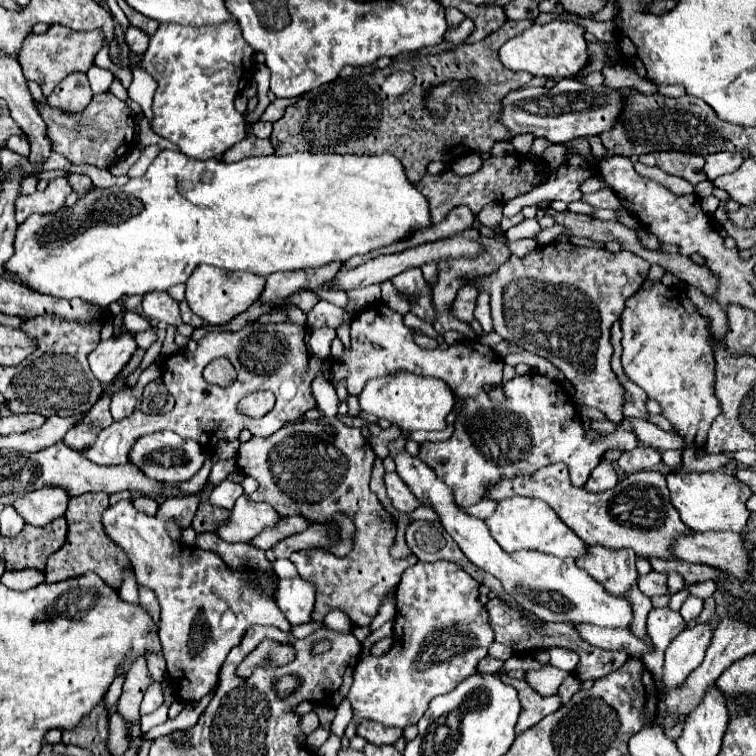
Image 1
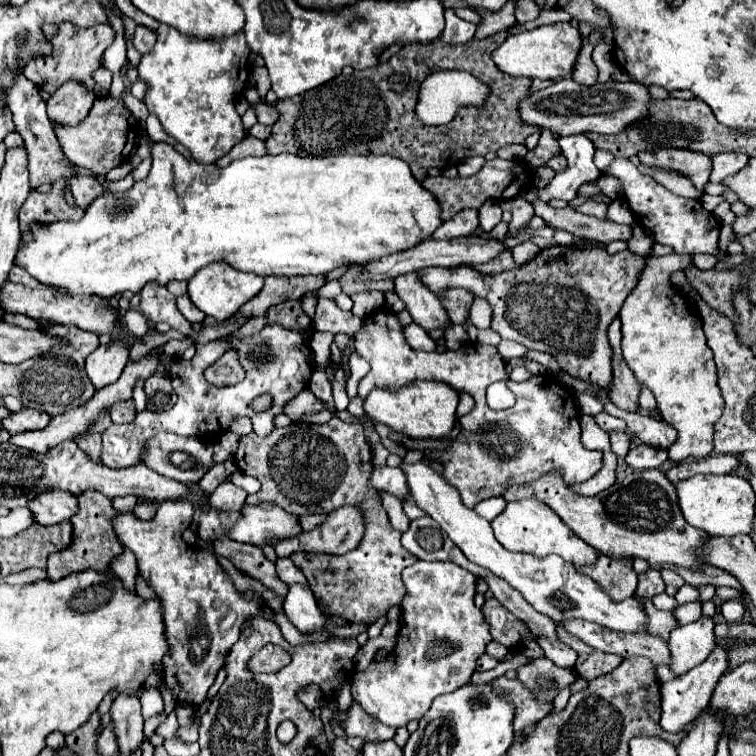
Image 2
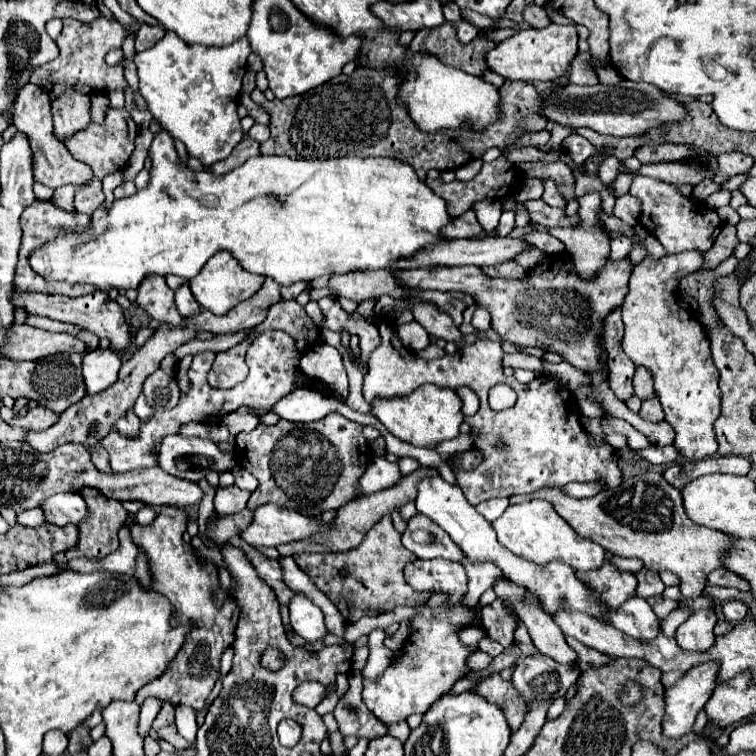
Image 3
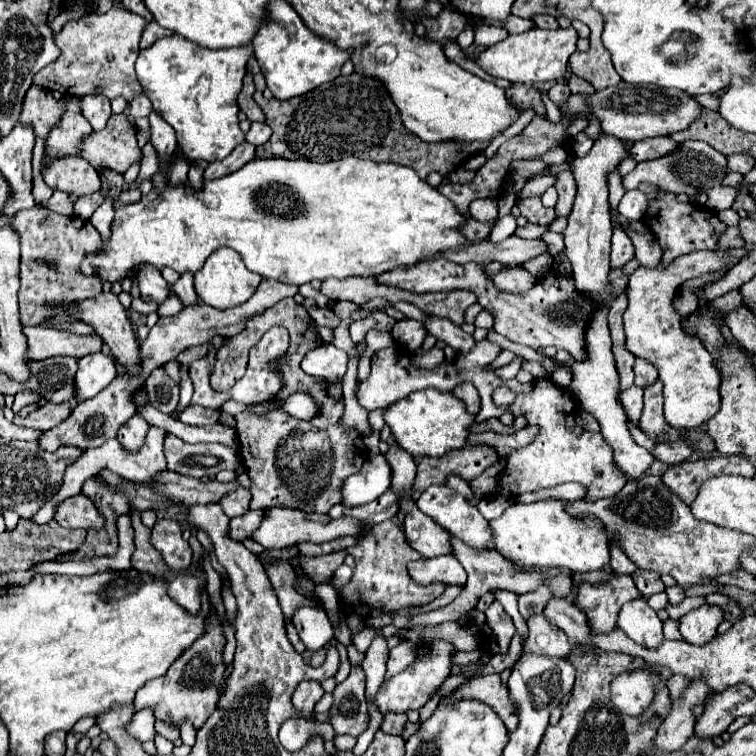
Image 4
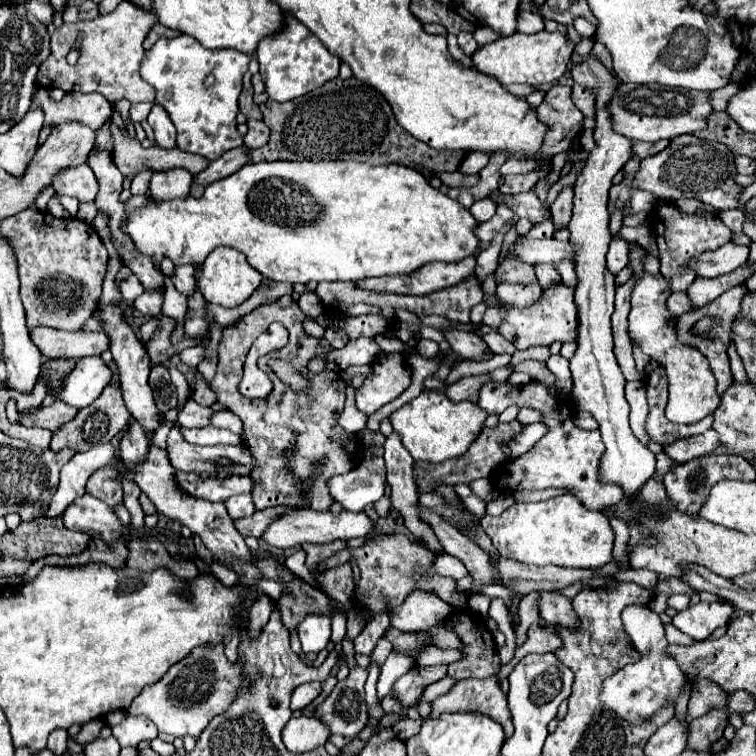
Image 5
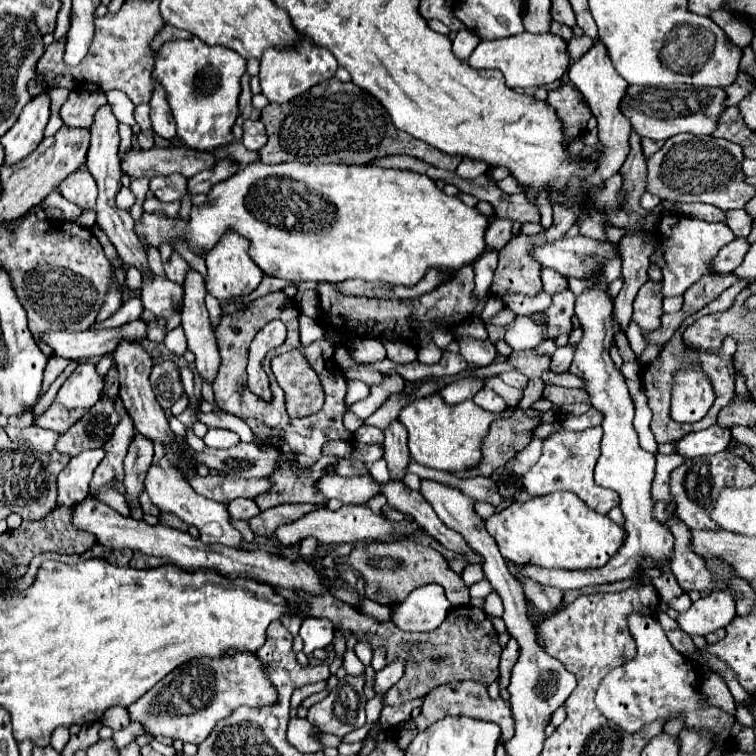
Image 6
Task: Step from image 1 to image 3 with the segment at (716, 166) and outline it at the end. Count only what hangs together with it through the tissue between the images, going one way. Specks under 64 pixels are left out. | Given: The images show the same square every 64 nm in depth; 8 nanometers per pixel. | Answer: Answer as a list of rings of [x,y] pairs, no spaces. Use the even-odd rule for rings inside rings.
[[[742,152],[720,154],[718,160],[720,160],[720,174],[724,178],[730,178],[730,176],[742,174],[742,172],[748,172],[752,168],[752,164],[754,164],[754,158],[748,156],[748,154],[742,154]]]

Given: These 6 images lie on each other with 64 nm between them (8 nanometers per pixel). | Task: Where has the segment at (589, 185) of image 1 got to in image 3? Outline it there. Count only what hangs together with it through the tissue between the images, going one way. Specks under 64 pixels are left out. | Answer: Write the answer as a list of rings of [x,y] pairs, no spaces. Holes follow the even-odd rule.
[[[622,174],[622,176],[618,176],[618,178],[616,178],[616,182],[614,182],[616,196],[622,196],[622,194],[626,194],[626,192],[630,190],[632,182],[634,182],[634,176],[632,176],[632,174]]]

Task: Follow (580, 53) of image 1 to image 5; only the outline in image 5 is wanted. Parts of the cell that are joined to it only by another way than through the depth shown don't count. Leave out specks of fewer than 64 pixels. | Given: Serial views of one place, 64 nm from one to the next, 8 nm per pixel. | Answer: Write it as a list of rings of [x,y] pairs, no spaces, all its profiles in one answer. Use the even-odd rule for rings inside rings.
[[[516,32],[508,38],[498,38],[492,44],[480,46],[472,62],[476,70],[496,76],[504,86],[508,84],[528,84],[528,86],[540,86],[540,84],[552,84],[564,76],[568,70],[568,60],[574,52],[574,46],[568,42],[568,36],[560,32],[538,32],[538,34],[522,34]]]

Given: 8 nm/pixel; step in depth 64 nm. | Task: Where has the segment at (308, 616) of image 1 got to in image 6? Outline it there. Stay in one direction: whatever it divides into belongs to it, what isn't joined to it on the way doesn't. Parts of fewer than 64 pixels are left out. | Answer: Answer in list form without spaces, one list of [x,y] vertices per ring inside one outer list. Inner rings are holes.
[[[308,618],[300,626],[304,652],[312,654],[316,648],[326,648],[334,640],[334,626],[328,618]]]

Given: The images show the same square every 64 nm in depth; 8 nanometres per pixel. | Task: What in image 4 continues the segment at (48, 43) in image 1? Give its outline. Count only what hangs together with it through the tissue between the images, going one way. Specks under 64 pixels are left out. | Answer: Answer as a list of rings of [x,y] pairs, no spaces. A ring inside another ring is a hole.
[[[120,2],[112,6],[106,14],[92,12],[82,20],[66,22],[64,28],[56,34],[56,46],[60,46],[62,54],[36,74],[34,84],[44,86],[46,90],[62,86],[56,88],[62,92],[68,92],[72,88],[72,94],[76,96],[104,94],[110,100],[122,96],[128,102],[134,100],[136,94],[146,94],[134,72],[134,62],[140,54],[140,38],[146,24],[146,18],[130,12]]]

